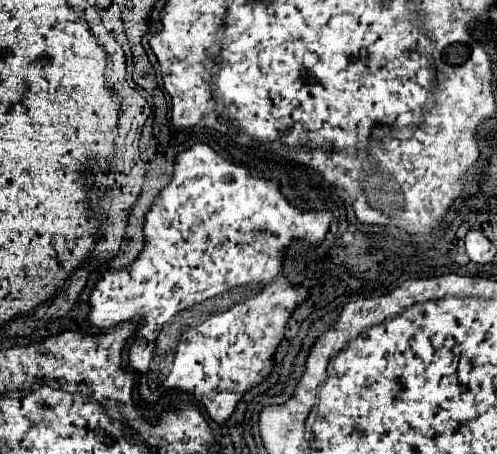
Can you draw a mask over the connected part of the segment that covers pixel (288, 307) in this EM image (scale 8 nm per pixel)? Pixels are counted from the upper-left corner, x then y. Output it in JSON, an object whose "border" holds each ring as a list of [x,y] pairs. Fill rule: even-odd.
{"border":[[[194,144],[192,148],[188,148],[186,152],[178,154],[174,160],[174,172],[172,172],[172,180],[160,190],[158,198],[154,200],[154,204],[150,206],[148,214],[146,214],[146,222],[144,222],[144,248],[138,254],[138,258],[118,270],[106,270],[98,280],[96,286],[90,294],[90,312],[86,316],[86,322],[94,328],[112,328],[118,326],[118,322],[138,322],[138,332],[140,336],[146,340],[146,346],[134,346],[130,352],[130,368],[140,372],[140,384],[138,384],[138,394],[144,402],[148,402],[150,406],[156,404],[156,396],[160,396],[160,392],[188,392],[192,394],[208,412],[208,416],[216,422],[216,424],[224,424],[232,412],[236,410],[236,404],[240,402],[240,398],[254,386],[262,384],[268,374],[272,372],[272,356],[276,354],[278,344],[284,340],[284,328],[292,316],[292,312],[296,310],[298,304],[302,304],[304,300],[310,298],[310,290],[308,288],[298,288],[296,284],[288,282],[288,278],[282,274],[282,256],[286,252],[286,248],[290,248],[296,240],[298,242],[308,242],[312,246],[320,246],[328,228],[332,222],[332,212],[328,210],[298,210],[294,208],[280,192],[280,182],[276,180],[266,180],[266,178],[254,178],[250,176],[250,172],[242,166],[236,166],[228,160],[224,160],[220,154],[216,154],[208,144]],[[248,284],[262,284],[262,290],[258,292],[230,292],[232,288],[244,288]]]}

